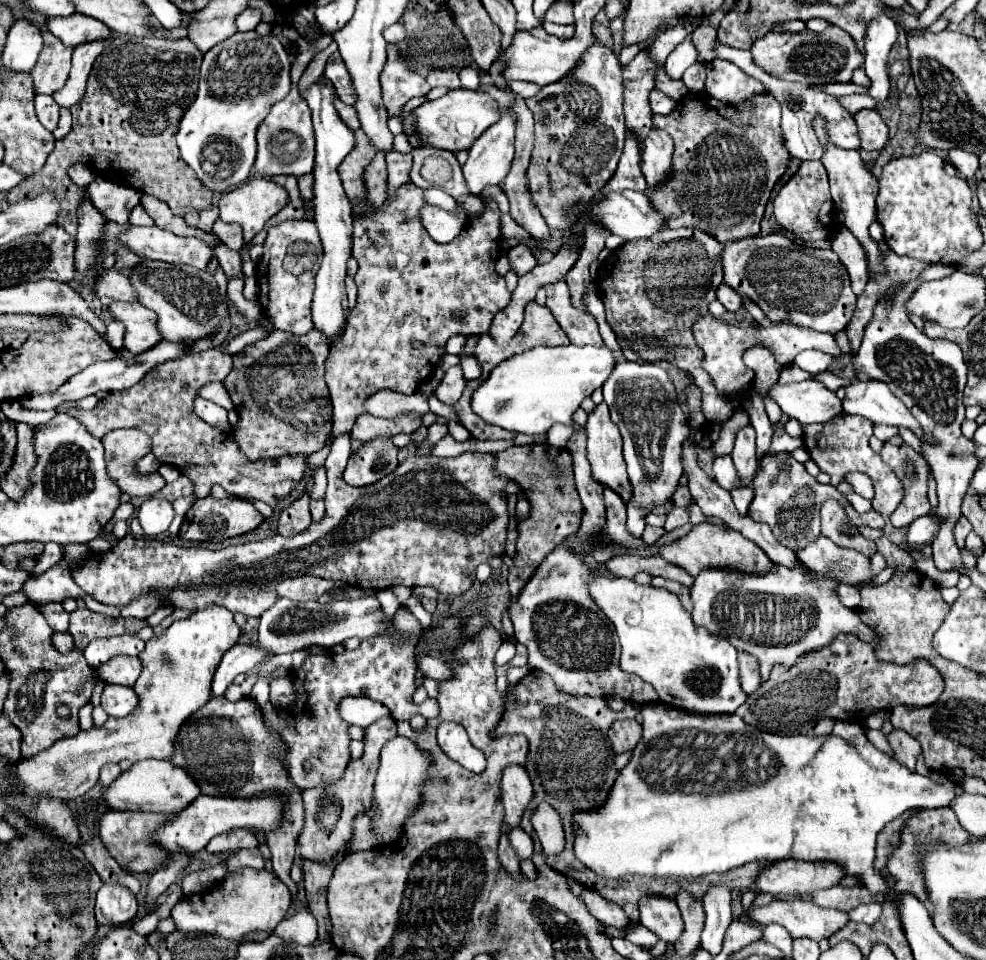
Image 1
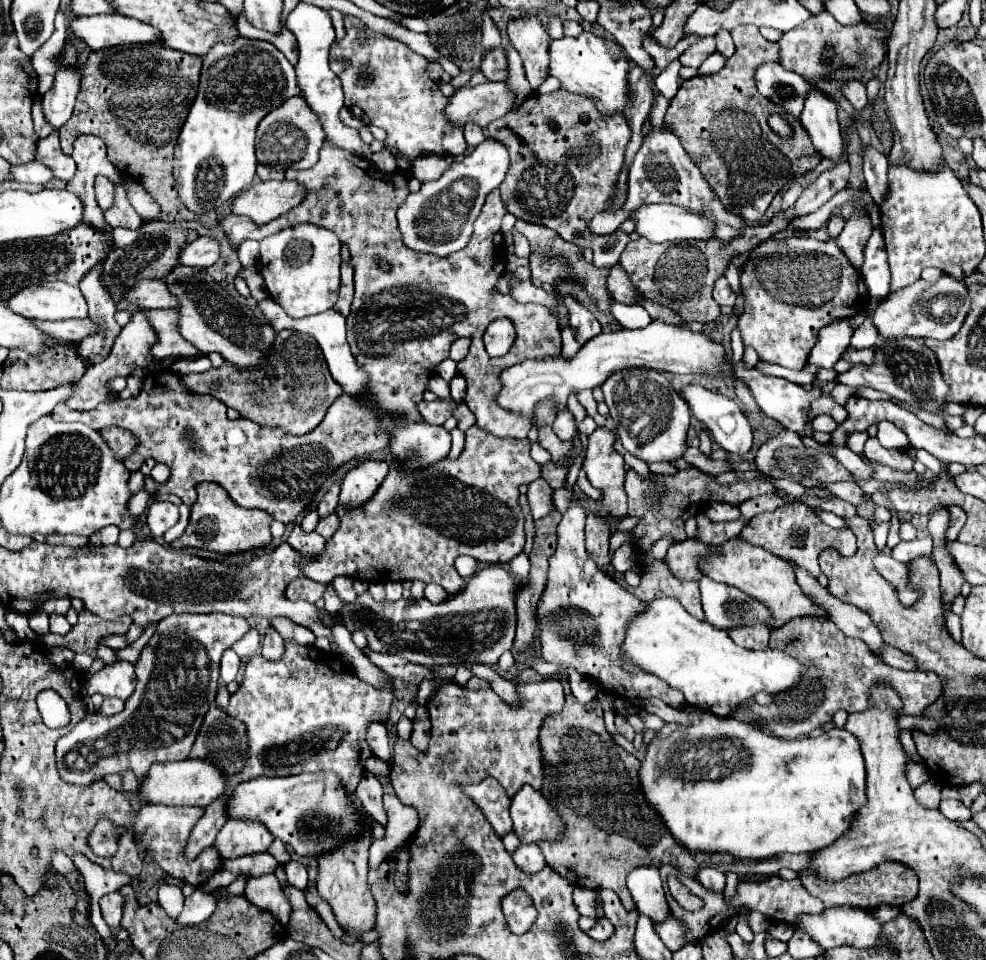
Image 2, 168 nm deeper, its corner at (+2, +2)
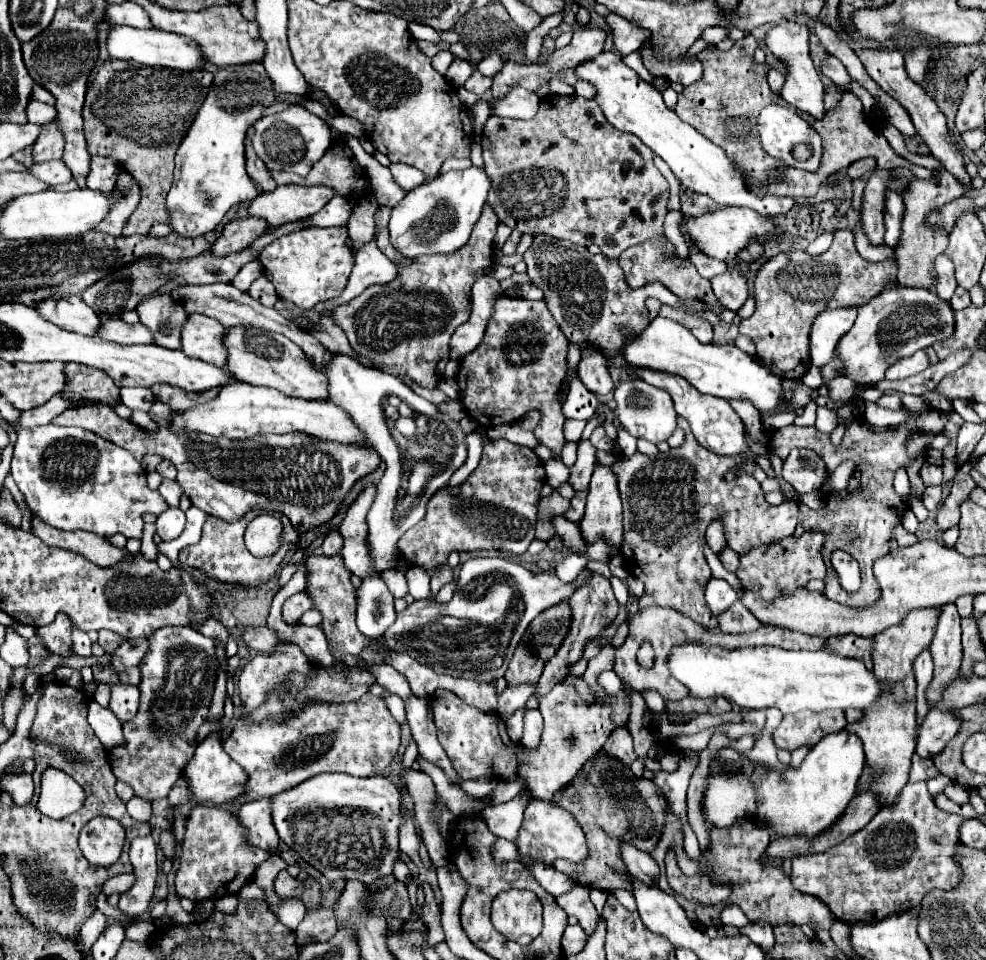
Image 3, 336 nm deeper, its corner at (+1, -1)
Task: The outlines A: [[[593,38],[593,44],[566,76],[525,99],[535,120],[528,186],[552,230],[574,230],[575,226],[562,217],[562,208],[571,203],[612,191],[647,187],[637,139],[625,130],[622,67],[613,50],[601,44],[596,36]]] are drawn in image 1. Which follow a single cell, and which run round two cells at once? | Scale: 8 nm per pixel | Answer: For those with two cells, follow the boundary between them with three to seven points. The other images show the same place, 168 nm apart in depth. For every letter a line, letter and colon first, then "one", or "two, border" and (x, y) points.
A: two, border (626, 132), (615, 171), (602, 186), (598, 193), (599, 195)

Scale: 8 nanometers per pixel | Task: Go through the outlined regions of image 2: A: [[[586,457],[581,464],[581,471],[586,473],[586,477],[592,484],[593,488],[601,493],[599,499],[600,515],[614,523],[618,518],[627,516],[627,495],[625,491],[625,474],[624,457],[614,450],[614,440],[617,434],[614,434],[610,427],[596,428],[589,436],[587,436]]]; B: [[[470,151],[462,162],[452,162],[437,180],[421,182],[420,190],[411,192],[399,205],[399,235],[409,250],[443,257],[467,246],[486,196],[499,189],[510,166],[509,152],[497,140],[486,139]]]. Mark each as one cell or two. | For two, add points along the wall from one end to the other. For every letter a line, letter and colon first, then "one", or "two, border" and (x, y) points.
A: one
B: one

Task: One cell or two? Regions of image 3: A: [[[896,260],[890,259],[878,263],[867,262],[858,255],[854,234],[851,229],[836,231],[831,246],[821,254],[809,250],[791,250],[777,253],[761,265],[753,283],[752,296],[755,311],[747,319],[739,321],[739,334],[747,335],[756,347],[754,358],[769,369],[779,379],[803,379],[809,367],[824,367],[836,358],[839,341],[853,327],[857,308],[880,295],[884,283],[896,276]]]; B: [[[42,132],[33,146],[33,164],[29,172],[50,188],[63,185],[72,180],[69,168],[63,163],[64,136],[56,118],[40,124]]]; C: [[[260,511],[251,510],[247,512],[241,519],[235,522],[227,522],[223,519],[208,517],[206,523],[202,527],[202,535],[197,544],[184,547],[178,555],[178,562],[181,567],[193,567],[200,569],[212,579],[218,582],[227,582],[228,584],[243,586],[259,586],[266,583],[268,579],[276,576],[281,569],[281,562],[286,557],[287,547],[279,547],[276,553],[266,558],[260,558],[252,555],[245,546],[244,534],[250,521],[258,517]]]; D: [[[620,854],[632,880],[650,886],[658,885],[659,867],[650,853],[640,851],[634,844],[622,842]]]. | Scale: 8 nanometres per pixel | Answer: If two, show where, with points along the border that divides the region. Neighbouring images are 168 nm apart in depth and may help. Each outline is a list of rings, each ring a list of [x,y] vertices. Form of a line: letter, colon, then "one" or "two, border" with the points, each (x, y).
A: two, border (856, 308), (842, 307), (823, 310), (812, 321), (809, 334), (810, 364)
B: two, border (61, 160), (52, 159), (33, 162)
C: one
D: one

